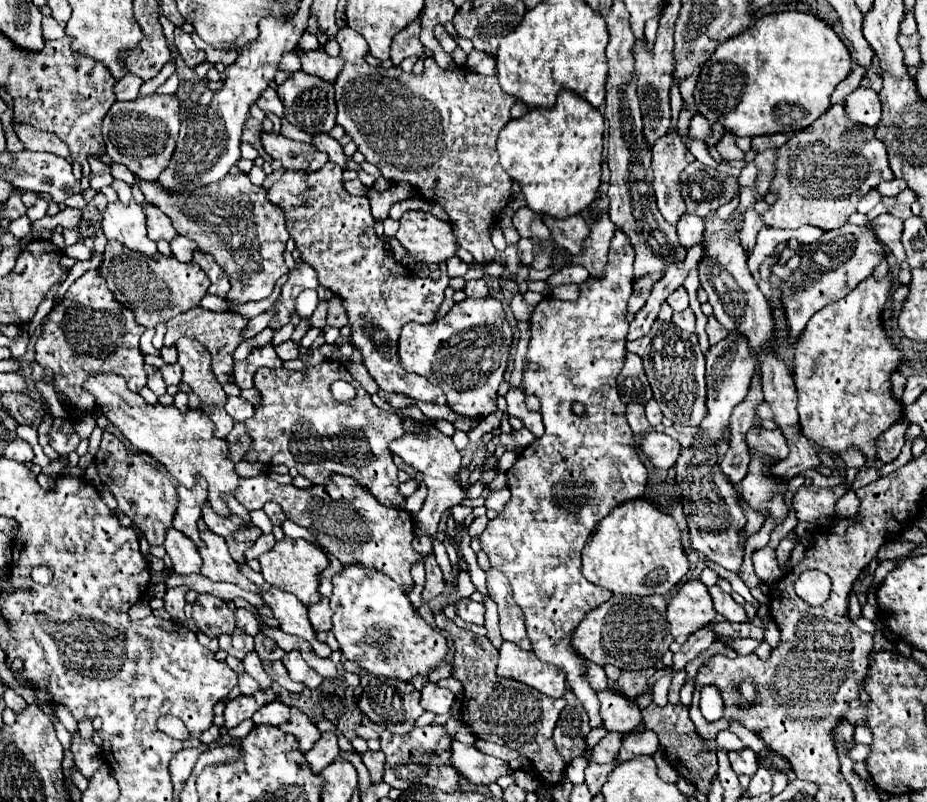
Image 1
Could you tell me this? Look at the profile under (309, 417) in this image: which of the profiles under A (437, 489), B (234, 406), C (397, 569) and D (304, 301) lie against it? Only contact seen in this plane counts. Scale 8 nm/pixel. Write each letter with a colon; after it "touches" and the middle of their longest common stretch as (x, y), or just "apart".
A: touches (394, 440)
B: touches (253, 414)
C: touches (362, 485)
D: apart

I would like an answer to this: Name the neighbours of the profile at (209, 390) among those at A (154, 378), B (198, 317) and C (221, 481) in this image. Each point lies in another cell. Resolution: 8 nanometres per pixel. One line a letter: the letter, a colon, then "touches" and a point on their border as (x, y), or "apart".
A: apart
B: touches (207, 350)
C: touches (212, 423)

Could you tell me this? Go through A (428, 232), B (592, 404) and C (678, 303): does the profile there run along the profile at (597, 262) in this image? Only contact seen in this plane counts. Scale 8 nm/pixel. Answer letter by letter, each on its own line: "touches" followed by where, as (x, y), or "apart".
A: apart
B: touches (607, 257)
C: apart

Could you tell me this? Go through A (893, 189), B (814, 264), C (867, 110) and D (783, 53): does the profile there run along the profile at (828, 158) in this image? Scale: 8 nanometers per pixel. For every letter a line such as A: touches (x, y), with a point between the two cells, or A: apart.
A: touches (885, 181)
B: touches (836, 228)
C: touches (852, 120)
D: touches (812, 122)

